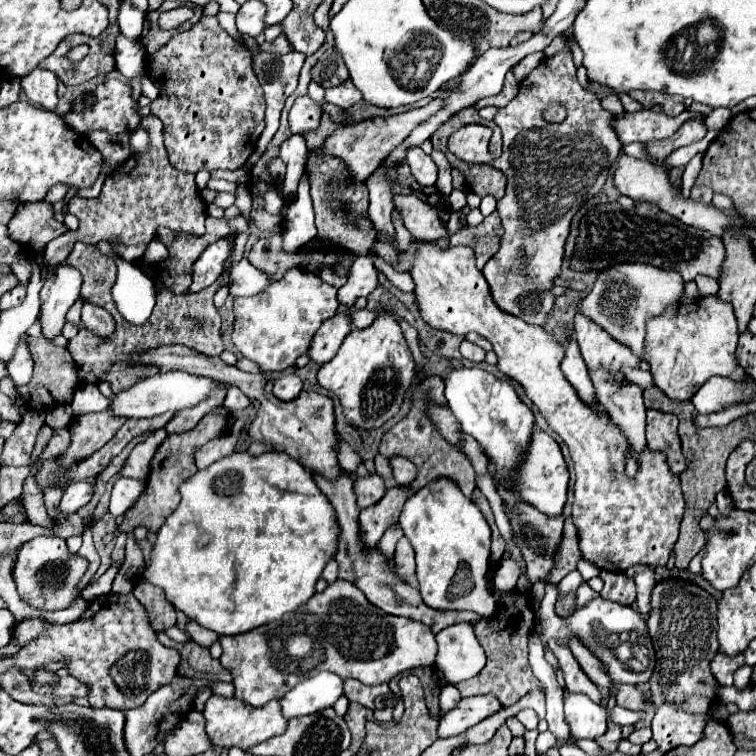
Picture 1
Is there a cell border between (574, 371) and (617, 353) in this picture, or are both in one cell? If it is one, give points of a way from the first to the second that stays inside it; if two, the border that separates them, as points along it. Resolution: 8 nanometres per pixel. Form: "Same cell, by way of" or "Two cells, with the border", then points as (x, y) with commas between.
Two cells, with the border (572, 331), (574, 333), (574, 337), (577, 339), (577, 344), (579, 345), (581, 356), (583, 357), (585, 364), (588, 366), (588, 369)

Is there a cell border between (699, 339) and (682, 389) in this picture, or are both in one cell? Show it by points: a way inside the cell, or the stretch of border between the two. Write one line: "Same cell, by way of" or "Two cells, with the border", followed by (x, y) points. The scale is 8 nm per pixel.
Same cell, by way of (692, 364)

